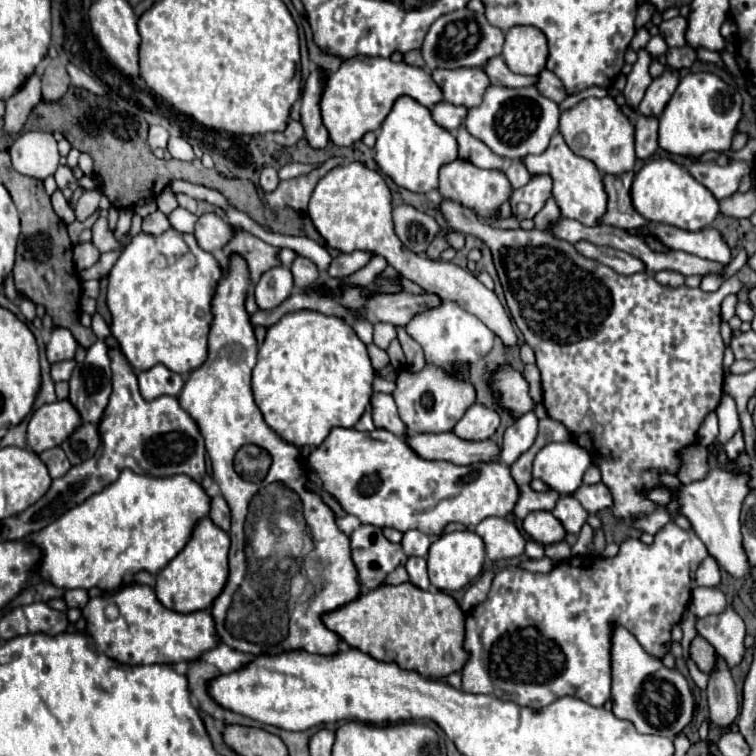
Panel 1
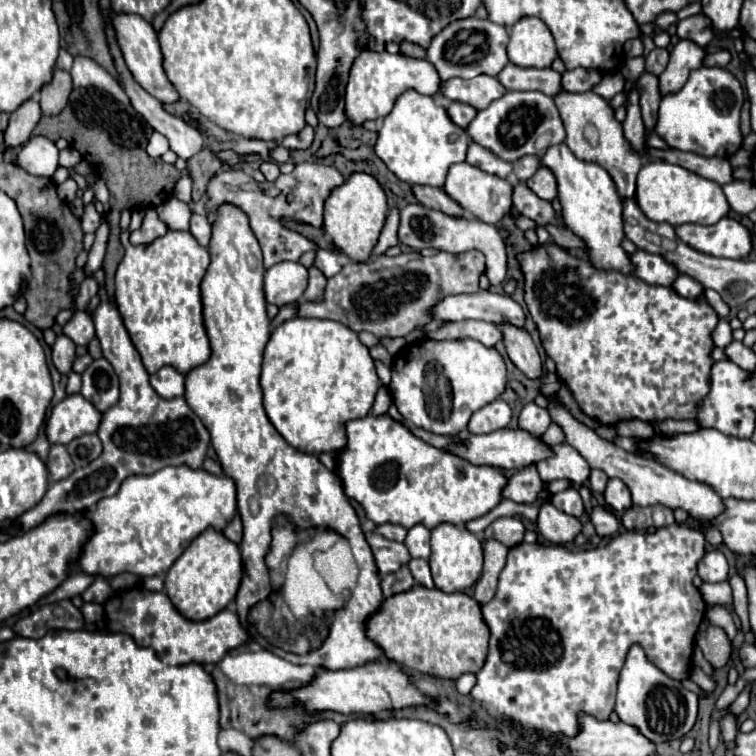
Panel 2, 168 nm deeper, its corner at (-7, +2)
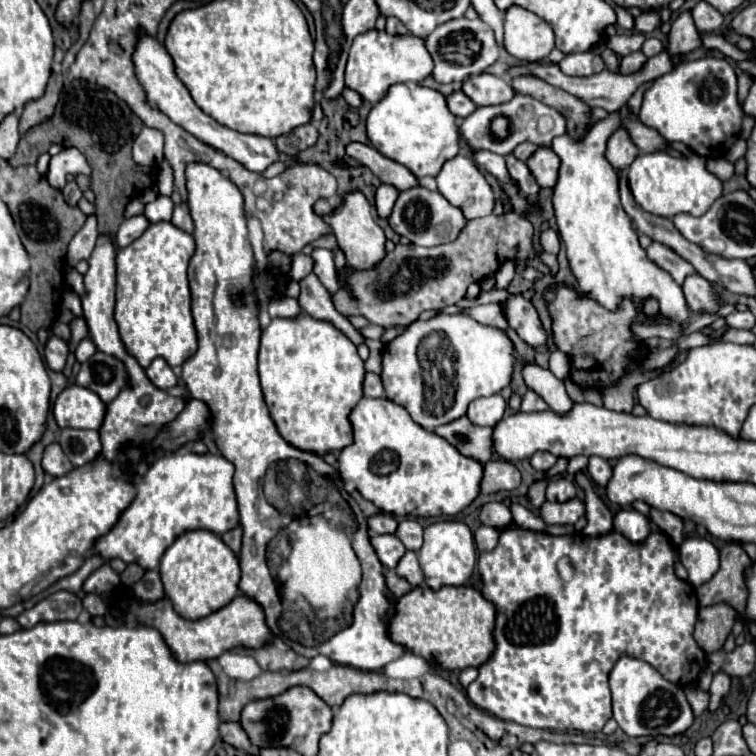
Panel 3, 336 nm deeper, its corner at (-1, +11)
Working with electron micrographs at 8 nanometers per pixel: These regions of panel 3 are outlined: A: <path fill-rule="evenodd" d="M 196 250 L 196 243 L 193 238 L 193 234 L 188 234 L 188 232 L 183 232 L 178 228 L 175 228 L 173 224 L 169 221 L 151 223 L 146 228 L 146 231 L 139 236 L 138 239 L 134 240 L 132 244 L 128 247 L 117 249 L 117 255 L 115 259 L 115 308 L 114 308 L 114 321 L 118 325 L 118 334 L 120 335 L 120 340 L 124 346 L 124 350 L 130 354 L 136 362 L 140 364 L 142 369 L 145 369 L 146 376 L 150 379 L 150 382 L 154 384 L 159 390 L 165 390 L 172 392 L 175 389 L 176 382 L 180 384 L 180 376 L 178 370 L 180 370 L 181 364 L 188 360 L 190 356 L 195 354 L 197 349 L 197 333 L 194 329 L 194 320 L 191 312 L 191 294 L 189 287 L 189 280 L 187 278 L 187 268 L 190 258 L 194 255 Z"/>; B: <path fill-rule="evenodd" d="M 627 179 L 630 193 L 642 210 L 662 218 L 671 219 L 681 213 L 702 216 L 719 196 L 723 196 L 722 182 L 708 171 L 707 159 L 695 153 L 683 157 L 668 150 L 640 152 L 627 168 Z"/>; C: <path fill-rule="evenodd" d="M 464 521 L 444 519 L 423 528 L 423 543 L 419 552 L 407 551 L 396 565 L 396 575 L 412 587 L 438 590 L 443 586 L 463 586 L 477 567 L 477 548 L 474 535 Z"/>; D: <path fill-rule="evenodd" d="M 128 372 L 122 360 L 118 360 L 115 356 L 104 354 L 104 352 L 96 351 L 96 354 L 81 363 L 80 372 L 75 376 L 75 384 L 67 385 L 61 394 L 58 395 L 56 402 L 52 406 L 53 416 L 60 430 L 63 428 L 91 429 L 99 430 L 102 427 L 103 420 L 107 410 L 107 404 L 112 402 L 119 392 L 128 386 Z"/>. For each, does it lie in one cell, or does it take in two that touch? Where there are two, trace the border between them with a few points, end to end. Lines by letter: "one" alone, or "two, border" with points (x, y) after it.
A: two, border (145, 369), (157, 357), (161, 357), (172, 368), (177, 370)
B: one
C: two, border (417, 552), (417, 560), (423, 573), (422, 583), (424, 585)
D: two, border (75, 384), (91, 389), (106, 405)

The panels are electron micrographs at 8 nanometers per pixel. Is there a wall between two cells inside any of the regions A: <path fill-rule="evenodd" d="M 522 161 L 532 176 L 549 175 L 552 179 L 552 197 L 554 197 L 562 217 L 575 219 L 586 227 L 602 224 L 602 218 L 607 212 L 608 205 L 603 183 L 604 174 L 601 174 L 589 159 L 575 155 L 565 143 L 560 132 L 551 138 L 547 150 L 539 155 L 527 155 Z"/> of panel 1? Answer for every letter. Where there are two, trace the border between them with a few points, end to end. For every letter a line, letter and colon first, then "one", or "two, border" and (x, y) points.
A: one

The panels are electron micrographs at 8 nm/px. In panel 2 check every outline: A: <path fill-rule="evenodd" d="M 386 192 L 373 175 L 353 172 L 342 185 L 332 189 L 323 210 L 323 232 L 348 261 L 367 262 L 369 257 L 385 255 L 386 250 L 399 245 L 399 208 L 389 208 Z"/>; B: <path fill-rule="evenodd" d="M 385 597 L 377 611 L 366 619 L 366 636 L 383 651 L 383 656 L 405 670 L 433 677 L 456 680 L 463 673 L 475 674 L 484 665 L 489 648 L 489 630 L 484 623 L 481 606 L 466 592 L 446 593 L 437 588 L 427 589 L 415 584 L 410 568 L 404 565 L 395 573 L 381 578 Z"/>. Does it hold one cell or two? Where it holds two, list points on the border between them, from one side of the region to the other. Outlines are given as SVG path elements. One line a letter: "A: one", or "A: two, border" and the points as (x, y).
A: two, border (390, 208), (377, 241), (370, 251), (371, 255)
B: two, border (414, 585), (399, 592), (385, 598)

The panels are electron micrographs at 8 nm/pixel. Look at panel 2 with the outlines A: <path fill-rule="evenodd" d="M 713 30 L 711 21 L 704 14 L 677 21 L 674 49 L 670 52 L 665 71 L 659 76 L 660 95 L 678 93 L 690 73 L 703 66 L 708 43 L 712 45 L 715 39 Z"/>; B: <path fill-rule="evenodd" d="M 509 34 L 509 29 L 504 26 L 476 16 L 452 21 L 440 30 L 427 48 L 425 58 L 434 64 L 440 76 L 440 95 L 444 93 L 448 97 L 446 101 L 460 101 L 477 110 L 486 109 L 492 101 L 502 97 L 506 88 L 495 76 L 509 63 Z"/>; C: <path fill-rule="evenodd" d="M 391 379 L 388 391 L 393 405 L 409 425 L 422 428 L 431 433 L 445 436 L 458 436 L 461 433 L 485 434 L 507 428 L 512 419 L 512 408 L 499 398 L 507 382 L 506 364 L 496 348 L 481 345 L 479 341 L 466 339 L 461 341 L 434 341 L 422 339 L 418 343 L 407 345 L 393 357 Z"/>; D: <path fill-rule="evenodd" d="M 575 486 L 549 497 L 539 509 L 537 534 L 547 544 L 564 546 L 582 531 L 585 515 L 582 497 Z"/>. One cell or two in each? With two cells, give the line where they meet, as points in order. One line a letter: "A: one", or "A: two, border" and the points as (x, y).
A: two, border (676, 40), (691, 40), (706, 49)
B: two, border (494, 76), (484, 73), (471, 78), (454, 76), (441, 82)
C: two, border (498, 398), (481, 406), (471, 415), (467, 422), (467, 431)
D: two, border (549, 499), (557, 508), (581, 519)

